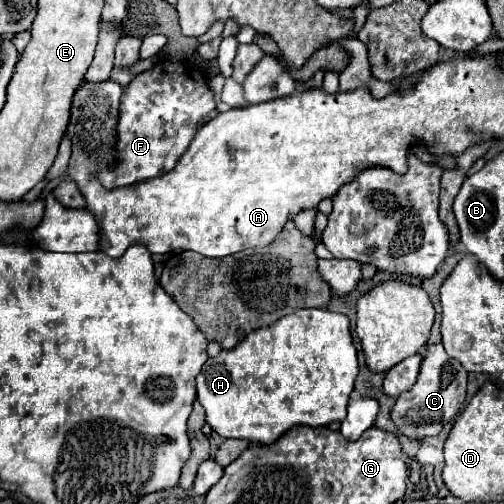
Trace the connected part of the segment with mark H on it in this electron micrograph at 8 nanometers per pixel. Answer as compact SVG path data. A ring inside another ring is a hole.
M298 309L292 315L286 315L282 319L278 319L272 327L262 327L262 329L254 329L250 331L236 349L228 349L228 351L220 351L216 357L208 359L196 379L198 385L198 401L202 403L202 407L206 409L206 423L224 439L248 439L248 441L256 441L262 445L270 445L276 439L280 439L284 433L288 433L292 427L296 425L308 425L308 427L326 427L332 421L344 421L346 417L346 405L348 405L348 397L354 389L354 379L358 375L358 353L356 347L352 343L352 335L350 335L350 325L348 325L348 317L342 313L332 313L328 309Z

